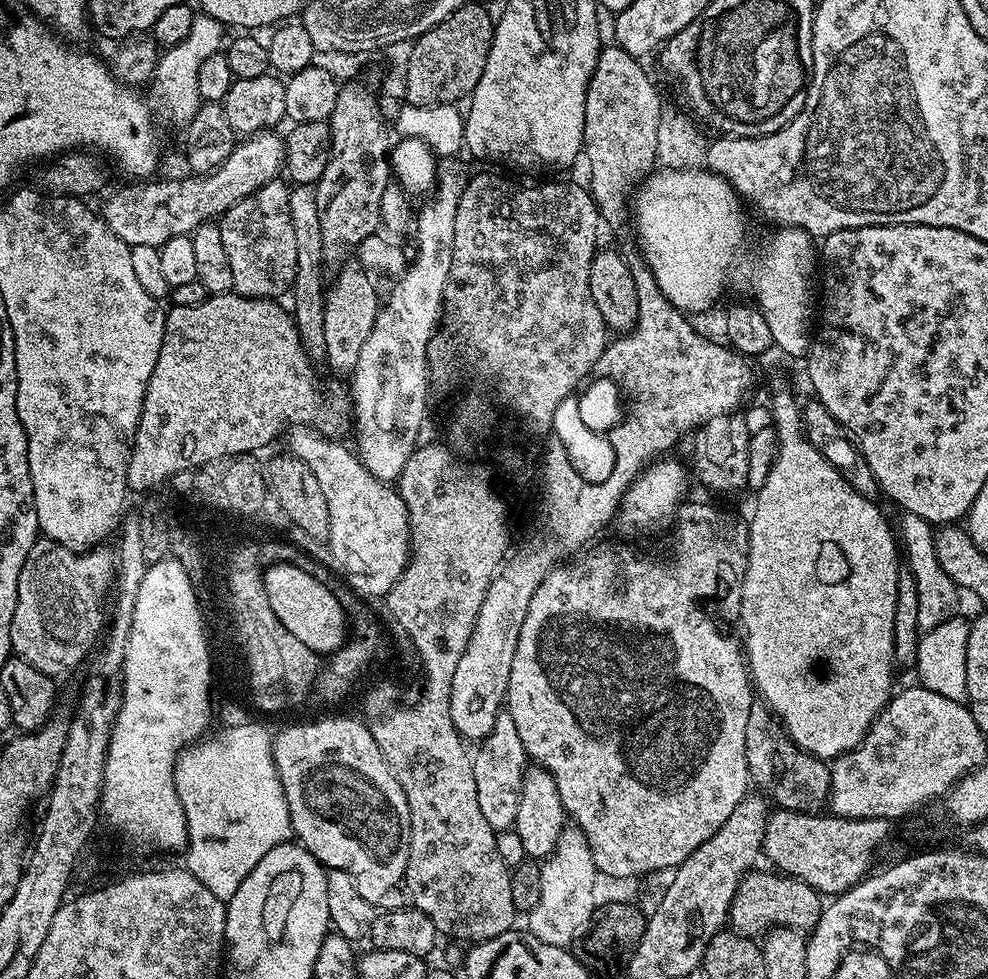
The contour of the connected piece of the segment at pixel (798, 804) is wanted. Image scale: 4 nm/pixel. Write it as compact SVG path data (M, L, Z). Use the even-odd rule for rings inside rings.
M753 703L750 722L746 722L744 747L748 775L761 793L785 812L816 814L829 803L832 794L832 769L825 761L803 752L774 719L773 713L763 703Z

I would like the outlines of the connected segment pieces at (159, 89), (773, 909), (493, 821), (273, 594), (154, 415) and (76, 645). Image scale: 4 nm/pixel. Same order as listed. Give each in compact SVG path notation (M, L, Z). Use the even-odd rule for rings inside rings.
M197 14L194 26L190 26L190 34L186 34L186 38L178 42L178 46L163 49L159 53L150 81L150 107L161 125L169 124L172 128L187 129L202 103L198 94L198 70L202 67L202 62L210 58L210 54L221 51L226 40L224 32L226 33L225 25L218 23L213 16Z
M753 870L740 879L740 885L732 899L732 908L728 911L731 927L749 938L759 937L777 926L797 930L815 928L822 911L821 893L814 891L797 876L786 876L776 870L767 871Z
M506 710L500 711L498 718L494 718L494 730L490 730L486 739L479 741L477 748L480 749L472 756L472 769L474 770L474 787L478 789L478 806L492 828L511 829L516 822L518 798L530 757L524 751L522 738L518 738L514 718L510 718Z
M272 562L269 568L263 569L262 575L267 597L270 598L270 610L274 610L274 614L278 614L278 622L282 622L282 626L286 626L286 630L290 630L290 634L294 634L294 638L298 638L298 642L310 646L310 650L314 650L317 654L324 654L324 652L335 654L345 645L350 636L348 616L339 605L338 598L326 586L300 570L294 563Z
M222 292L209 295L198 306L172 306L167 309L164 318L164 337L162 350L158 350L158 362L154 362L154 374L150 374L150 382L146 386L146 398L142 402L142 414L138 422L136 436L132 440L132 453L128 459L128 487L133 493L148 492L155 484L171 481L180 472L190 471L214 459L226 458L230 455L256 454L259 448L264 448L280 431L291 428L313 428L329 438L344 438L354 428L353 401L347 387L332 380L325 386L320 376L315 372L314 361L308 356L296 323L292 321L287 308L276 300L255 300L249 296L238 296L235 292Z
M47 538L37 539L36 545L26 554L26 562L18 574L18 598L14 606L14 618L10 622L12 652L21 660L30 662L42 674L61 678L72 672L88 656L96 642L100 623L105 623L106 612L100 609L99 584L111 585L114 580L114 556L104 550L76 552Z

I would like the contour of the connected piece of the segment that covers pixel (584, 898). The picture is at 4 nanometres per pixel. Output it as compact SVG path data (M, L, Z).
M566 826L558 838L552 853L539 865L542 894L538 904L527 913L531 935L541 944L568 948L578 938L578 930L590 922L590 914L598 907L596 900L596 863L580 828Z

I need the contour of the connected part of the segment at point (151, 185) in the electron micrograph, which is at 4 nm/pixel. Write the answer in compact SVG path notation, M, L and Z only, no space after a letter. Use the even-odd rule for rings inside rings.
M269 130L241 139L234 151L226 158L226 162L222 162L222 166L218 166L203 178L192 178L196 180L148 178L143 182L128 182L125 188L118 189L105 202L102 209L104 221L110 226L110 230L114 230L114 234L118 234L118 238L122 238L122 242L126 242L129 246L145 244L152 250L159 250L163 244L170 242L170 238L191 234L199 224L207 224L213 218L223 216L227 208L242 202L242 198L254 194L254 190L266 186L266 182L275 180L281 175L284 168L284 136L278 133L279 131Z

